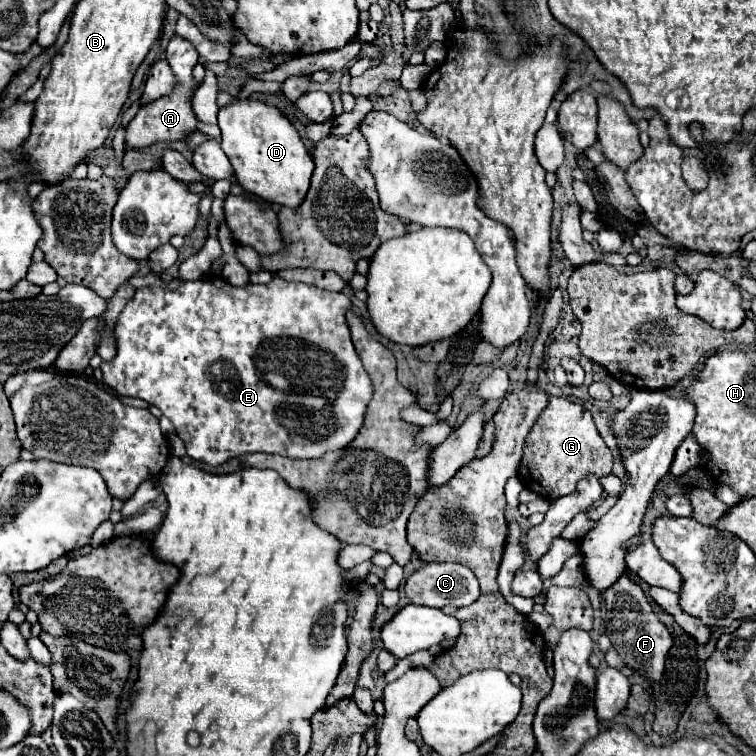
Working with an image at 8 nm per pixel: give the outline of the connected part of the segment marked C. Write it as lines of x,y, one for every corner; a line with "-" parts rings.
427,563
419,571
415,571
405,583
405,595
411,603
427,605
427,607
445,607
457,605
465,607
471,605
479,597
479,583
473,571
459,563

